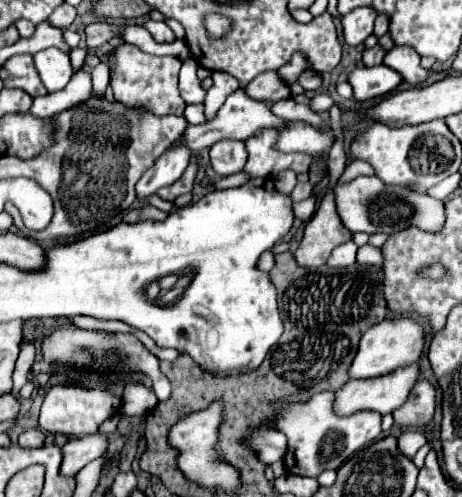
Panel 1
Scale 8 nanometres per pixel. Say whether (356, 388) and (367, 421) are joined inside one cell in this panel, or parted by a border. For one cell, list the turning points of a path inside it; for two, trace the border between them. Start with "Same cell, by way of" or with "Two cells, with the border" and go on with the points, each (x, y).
Two cells, with the border (334, 392), (334, 412), (338, 416), (349, 416), (353, 413), (361, 412), (364, 410), (374, 411), (380, 413), (382, 416)

